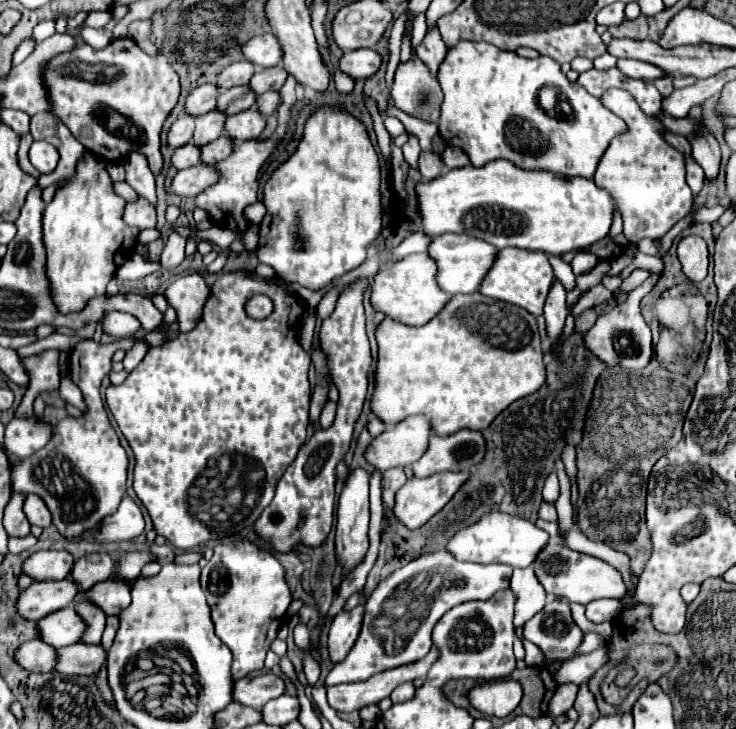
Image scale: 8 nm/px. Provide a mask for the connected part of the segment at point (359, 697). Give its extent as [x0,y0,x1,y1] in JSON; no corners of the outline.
[327,646,439,712]

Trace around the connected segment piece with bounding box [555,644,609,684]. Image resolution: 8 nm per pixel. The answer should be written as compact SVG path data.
M603 644L601 648L597 648L597 650L589 652L589 654L575 656L575 658L567 660L567 662L559 668L555 680L557 680L559 684L583 682L583 680L587 680L587 677L590 678L598 669L607 663L608 656L609 648L607 648L607 644Z

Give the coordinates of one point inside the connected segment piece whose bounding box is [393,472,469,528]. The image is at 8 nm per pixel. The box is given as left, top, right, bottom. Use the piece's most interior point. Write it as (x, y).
(418, 500)

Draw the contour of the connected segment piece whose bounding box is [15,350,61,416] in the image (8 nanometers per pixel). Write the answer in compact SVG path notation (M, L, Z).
M43 350L39 354L21 358L23 364L27 364L29 372L29 390L23 396L19 405L19 410L15 416L21 414L31 414L33 412L33 400L39 396L43 390L53 390L59 388L59 350Z

